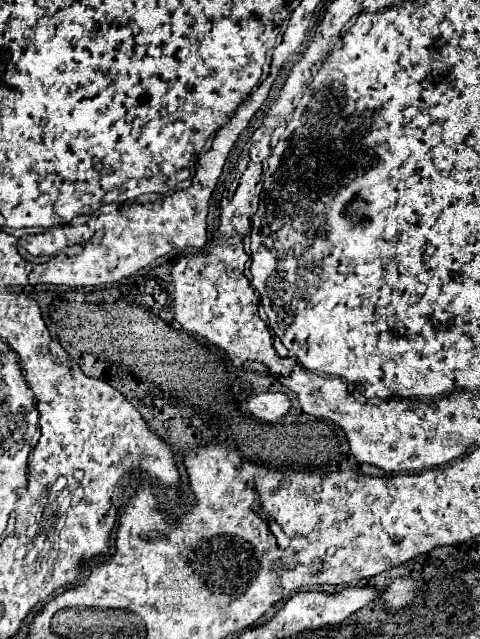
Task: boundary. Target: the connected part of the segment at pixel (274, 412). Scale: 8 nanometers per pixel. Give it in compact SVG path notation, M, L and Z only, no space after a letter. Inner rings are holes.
M264 392L248 400L248 410L254 418L262 422L276 422L278 418L286 416L292 408L288 394L284 392Z

